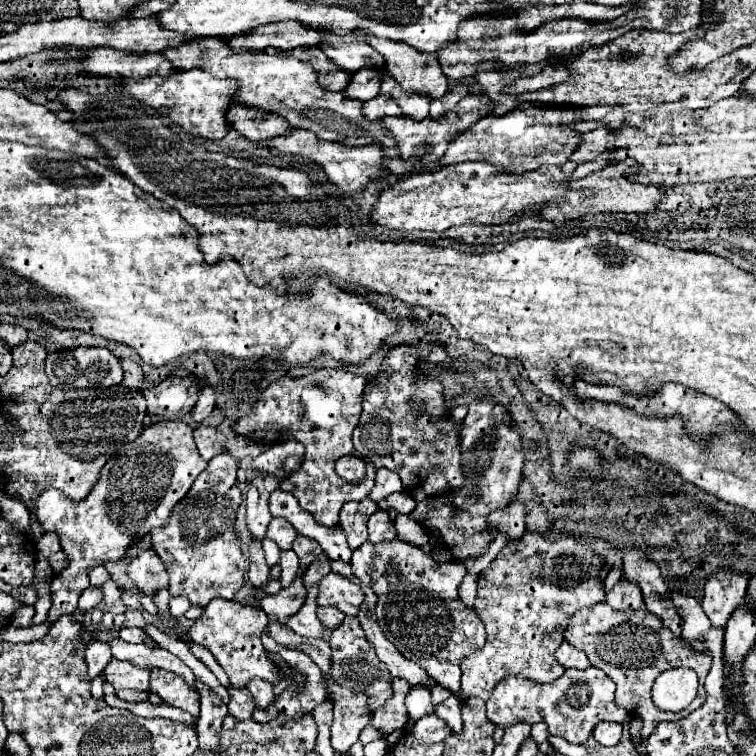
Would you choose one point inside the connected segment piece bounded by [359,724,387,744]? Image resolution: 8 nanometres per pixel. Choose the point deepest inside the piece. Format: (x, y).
(370, 733)

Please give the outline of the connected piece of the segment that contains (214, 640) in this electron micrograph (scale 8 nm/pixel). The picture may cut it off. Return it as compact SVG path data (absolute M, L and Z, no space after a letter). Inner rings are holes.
M215 598L203 610L201 618L197 618L195 624L189 628L189 636L193 638L193 642L205 646L215 656L215 660L227 672L231 686L245 688L251 678L263 678L267 682L275 682L277 678L289 678L295 686L301 686L301 674L297 674L293 668L289 668L289 672L283 672L267 658L267 652L261 642L263 628L265 628L263 610L255 606L243 606L223 598Z

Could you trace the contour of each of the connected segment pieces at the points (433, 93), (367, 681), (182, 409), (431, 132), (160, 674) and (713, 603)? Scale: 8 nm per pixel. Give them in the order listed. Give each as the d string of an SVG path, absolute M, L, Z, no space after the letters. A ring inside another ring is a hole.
M365 34L367 36L367 42L383 54L385 58L385 64L387 64L387 74L393 76L401 88L405 92L417 92L417 94L427 94L431 98L441 98L447 90L449 90L449 82L445 78L445 74L441 72L441 66L437 62L437 56L435 54L423 54L423 52L417 52L413 50L409 44L403 44L403 42L391 42L391 40L383 40L383 38L375 38L371 34Z
M347 616L345 622L331 630L329 634L329 646L333 650L333 662L331 662L331 674L329 678L337 684L351 686L351 688L363 688L369 694L369 706L371 710L377 710L393 696L393 678L389 674L389 668L379 662L373 646L369 646L369 640L365 638L365 632L361 630L361 624L355 616Z
M173 378L143 392L147 414L157 414L165 420L179 420L193 410L199 398L199 378Z
M387 116L381 123L393 133L404 160L408 160L419 145L427 144L427 153L421 159L423 164L438 162L443 156L438 150L446 150L449 142L462 133L451 132L447 122L439 122L439 118L429 116L419 121L408 116Z
M161 668L151 670L151 692L157 694L163 702L183 708L193 716L199 716L199 692L195 692L183 676L167 672Z
M719 568L705 582L705 596L701 606L713 626L725 626L733 610L745 600L749 576L731 568Z

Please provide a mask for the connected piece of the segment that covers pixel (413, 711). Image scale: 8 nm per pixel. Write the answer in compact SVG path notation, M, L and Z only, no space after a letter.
M411 688L407 698L405 698L405 706L407 706L407 712L413 720L419 720L421 716L425 714L431 714L435 712L433 706L431 706L431 692L429 690L421 690L421 688Z

